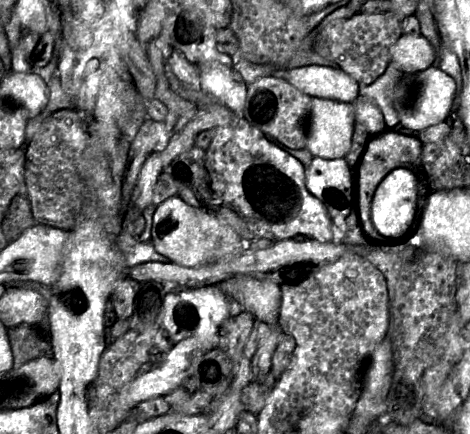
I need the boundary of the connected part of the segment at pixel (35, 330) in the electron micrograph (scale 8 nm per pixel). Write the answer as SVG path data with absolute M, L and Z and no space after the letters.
M19 324L7 328L7 337L14 365L22 365L39 357L53 356L49 334L40 325Z

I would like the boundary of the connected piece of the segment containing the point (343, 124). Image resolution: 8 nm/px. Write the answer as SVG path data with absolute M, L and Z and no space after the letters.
M312 97L306 146L314 157L344 158L355 124L352 103Z

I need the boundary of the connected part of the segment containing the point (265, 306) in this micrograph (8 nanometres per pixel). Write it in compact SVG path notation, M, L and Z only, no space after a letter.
M236 274L218 284L222 292L238 302L257 320L277 324L281 306L281 289L273 281Z

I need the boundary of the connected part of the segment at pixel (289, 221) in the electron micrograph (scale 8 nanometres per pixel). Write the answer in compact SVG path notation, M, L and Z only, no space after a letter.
M226 106L214 107L217 124L206 149L205 168L210 186L221 205L237 212L244 220L244 241L268 238L273 241L313 239L349 246L335 238L333 220L322 203L306 186L302 163L270 143L261 130Z

